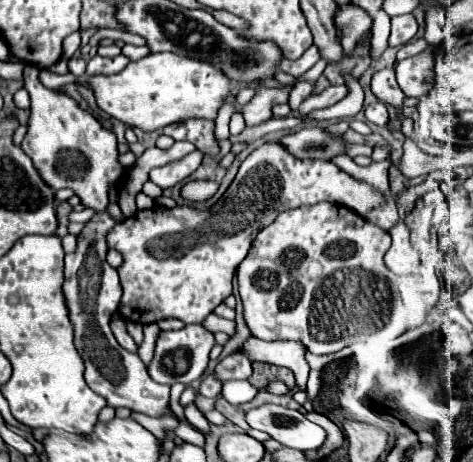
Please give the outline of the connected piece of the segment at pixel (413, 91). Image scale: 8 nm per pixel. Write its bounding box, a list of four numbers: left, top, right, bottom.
[396,46,434,96]

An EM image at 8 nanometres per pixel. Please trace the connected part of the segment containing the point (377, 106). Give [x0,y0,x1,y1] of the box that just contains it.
[364,102,388,126]

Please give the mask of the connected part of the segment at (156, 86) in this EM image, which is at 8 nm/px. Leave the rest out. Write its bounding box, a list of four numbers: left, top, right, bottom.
[80,52,232,132]

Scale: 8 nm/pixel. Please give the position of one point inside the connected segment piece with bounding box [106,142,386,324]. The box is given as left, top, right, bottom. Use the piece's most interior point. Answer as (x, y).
(179, 263)

